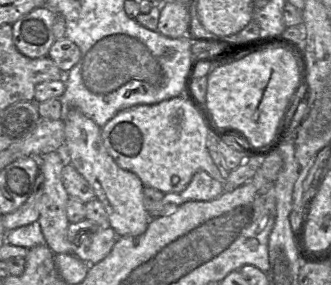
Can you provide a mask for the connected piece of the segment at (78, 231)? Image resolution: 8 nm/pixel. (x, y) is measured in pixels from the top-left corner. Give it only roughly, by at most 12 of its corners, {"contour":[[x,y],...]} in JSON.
{"contour":[[86,218],[67,229],[72,254],[89,265],[103,260],[117,237]]}

